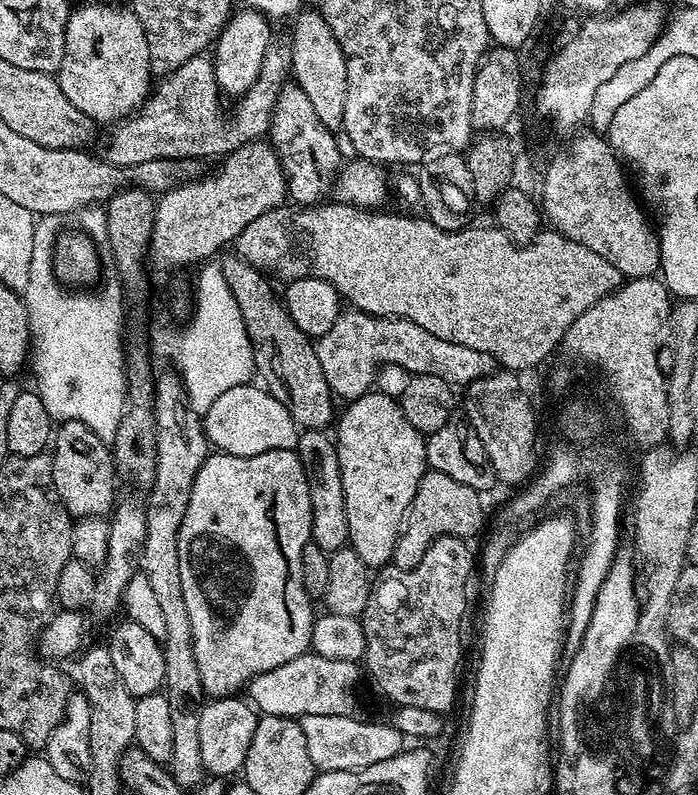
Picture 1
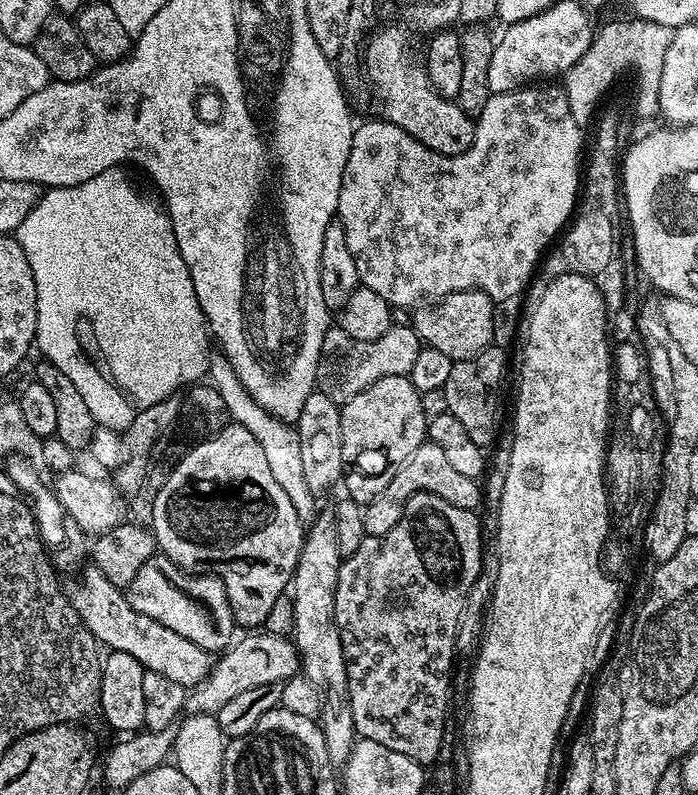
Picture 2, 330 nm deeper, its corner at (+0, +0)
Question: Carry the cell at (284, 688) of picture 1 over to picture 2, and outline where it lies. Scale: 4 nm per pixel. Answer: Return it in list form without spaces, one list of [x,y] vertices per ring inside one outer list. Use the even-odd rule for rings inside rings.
[[[88,566],[83,572],[80,588],[71,589],[70,599],[74,610],[78,610],[82,622],[97,644],[105,649],[138,658],[145,670],[163,674],[171,681],[178,682],[185,690],[191,690],[207,679],[214,665],[213,653],[202,646],[194,646],[194,642],[190,642],[190,638],[182,638],[182,634],[174,634],[170,626],[162,626],[162,622],[154,622],[154,618],[138,614],[138,610],[130,606],[127,595],[116,588],[106,578],[106,574],[102,574],[102,570]]]

